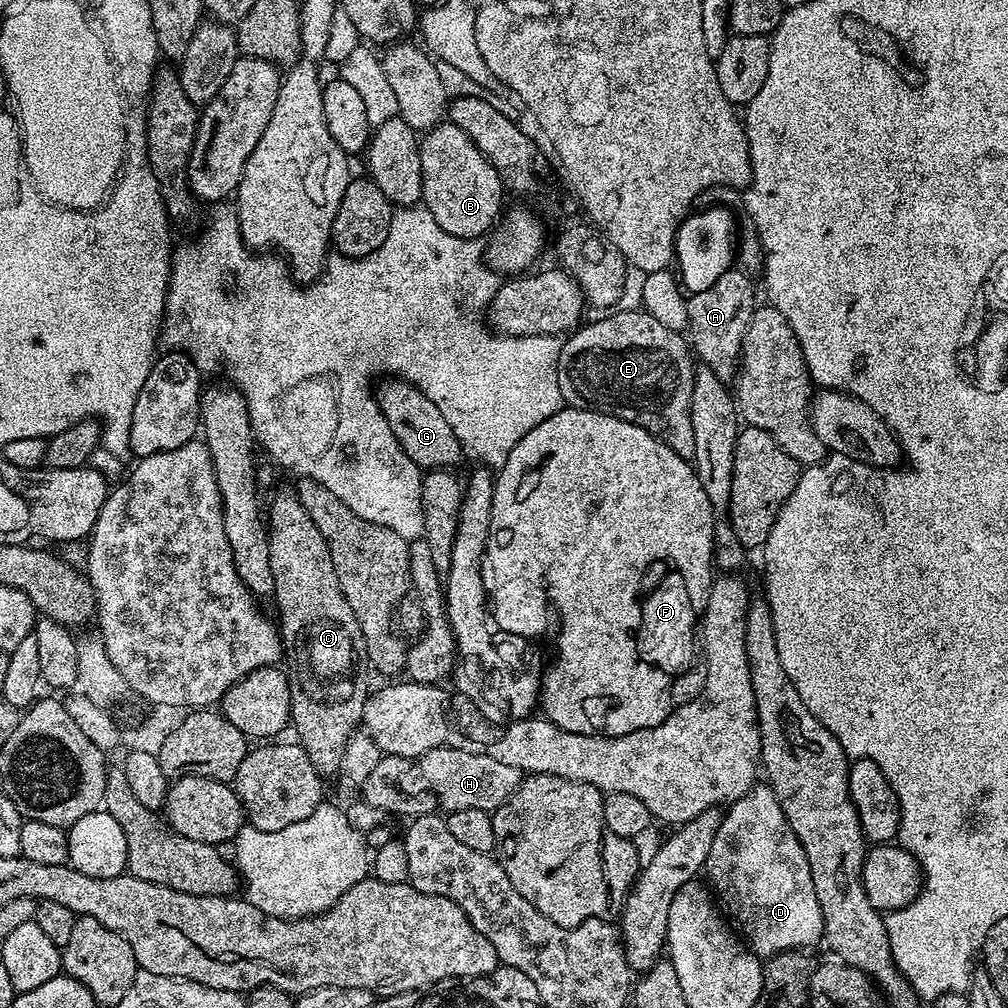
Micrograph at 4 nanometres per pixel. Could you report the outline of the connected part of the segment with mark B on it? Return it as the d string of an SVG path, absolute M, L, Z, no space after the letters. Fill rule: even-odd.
M441 122L423 133L420 161L423 207L434 214L434 222L438 222L446 234L462 239L480 238L484 231L487 233L497 223L496 215L506 195L505 184L496 173L495 166L458 126Z

